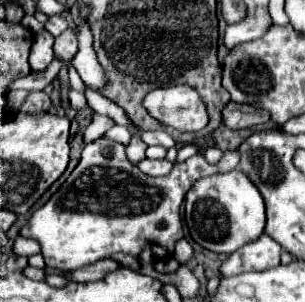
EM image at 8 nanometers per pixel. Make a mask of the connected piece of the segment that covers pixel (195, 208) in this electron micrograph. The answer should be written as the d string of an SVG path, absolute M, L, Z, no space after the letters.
M228 171L198 179L186 193L186 225L192 239L208 251L230 255L264 233L264 199L244 171Z

